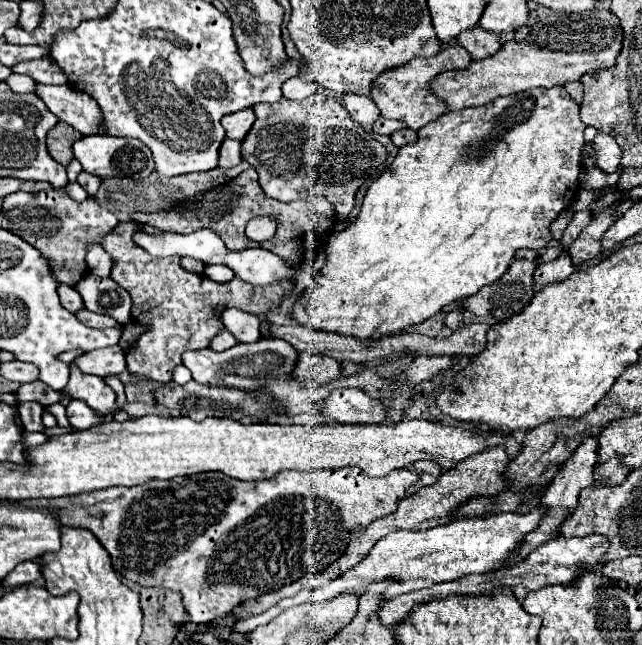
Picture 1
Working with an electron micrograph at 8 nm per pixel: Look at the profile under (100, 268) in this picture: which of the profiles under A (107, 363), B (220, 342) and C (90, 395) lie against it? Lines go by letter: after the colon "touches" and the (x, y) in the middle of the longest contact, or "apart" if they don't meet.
A: apart
B: apart
C: apart

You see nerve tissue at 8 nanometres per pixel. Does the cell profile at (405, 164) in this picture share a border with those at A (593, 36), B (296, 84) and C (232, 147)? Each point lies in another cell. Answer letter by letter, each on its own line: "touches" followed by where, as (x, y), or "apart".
A: touches (505, 95)
B: apart
C: apart

